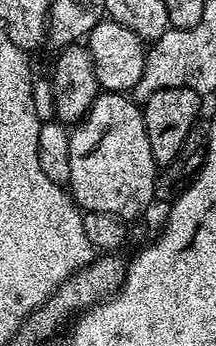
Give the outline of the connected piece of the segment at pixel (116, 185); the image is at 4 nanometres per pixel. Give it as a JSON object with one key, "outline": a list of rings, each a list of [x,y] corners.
{"outline":[[[99,93],[94,98],[94,103],[90,106],[90,112],[70,131],[70,178],[68,180],[68,190],[74,202],[78,204],[83,212],[99,211],[100,213],[117,215],[120,219],[133,221],[137,215],[145,213],[146,206],[149,203],[153,204],[155,202],[154,182],[157,181],[159,174],[159,168],[156,166],[152,157],[152,145],[148,145],[148,129],[144,125],[141,106],[126,93]]]}

